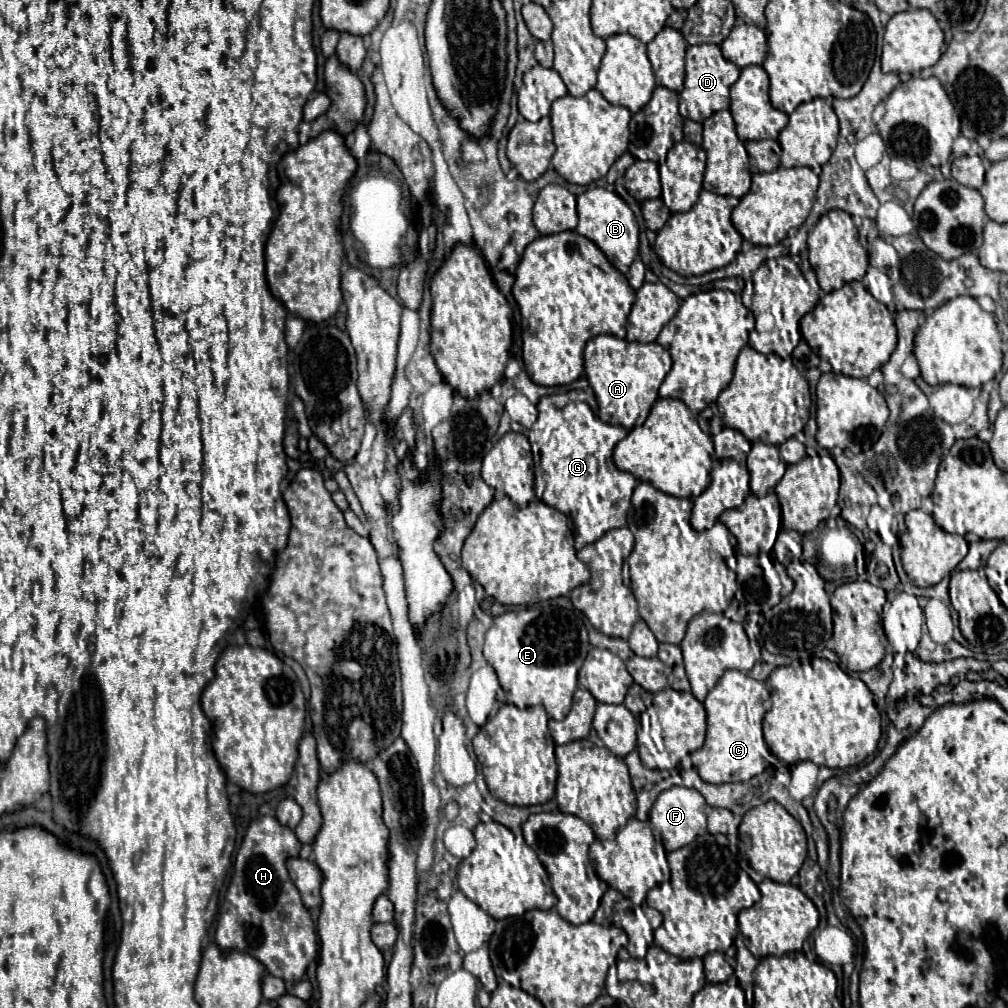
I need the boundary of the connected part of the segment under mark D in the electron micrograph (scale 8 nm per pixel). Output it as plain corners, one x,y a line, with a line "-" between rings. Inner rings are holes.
694,45
686,50
686,81
679,94
679,112
684,119
706,121
712,113
730,107
730,87
740,77
740,69
724,59
718,45

